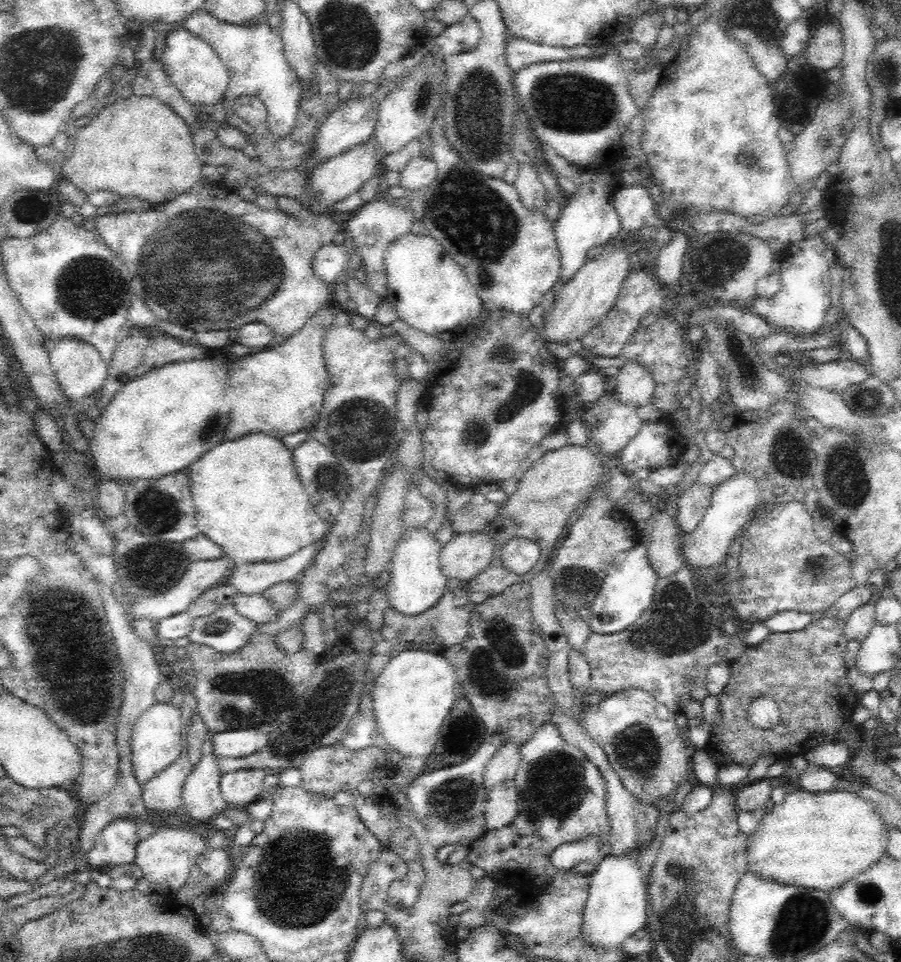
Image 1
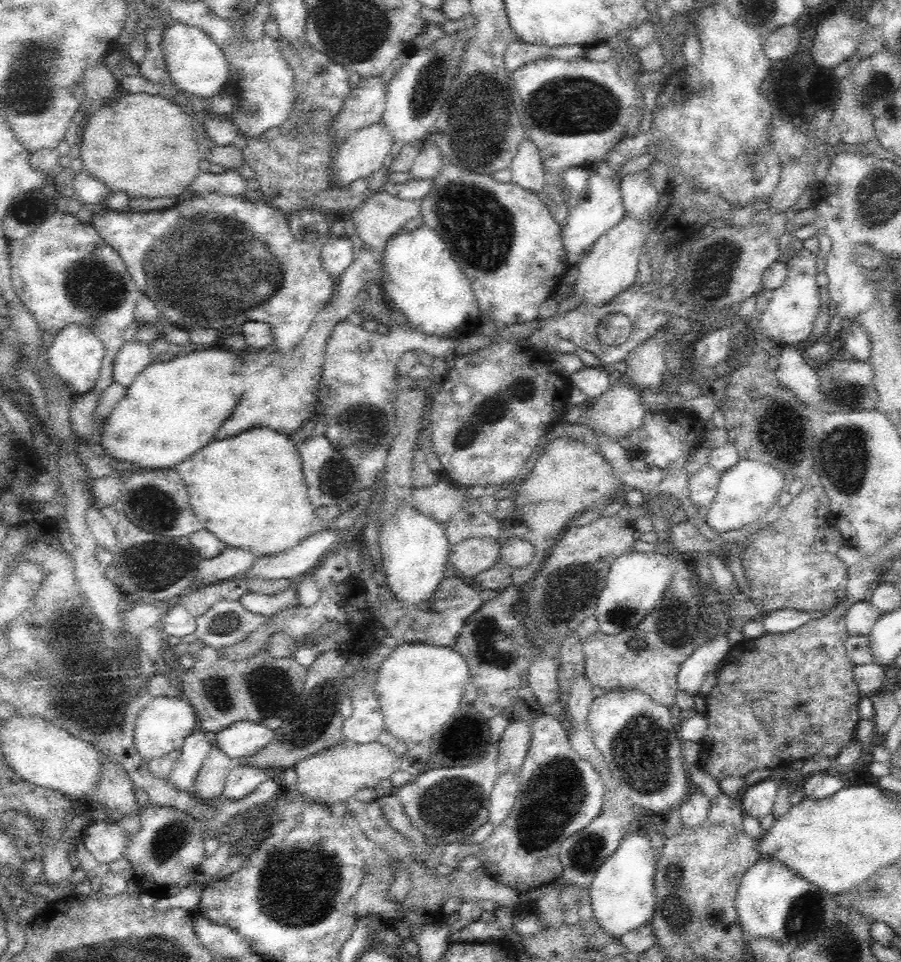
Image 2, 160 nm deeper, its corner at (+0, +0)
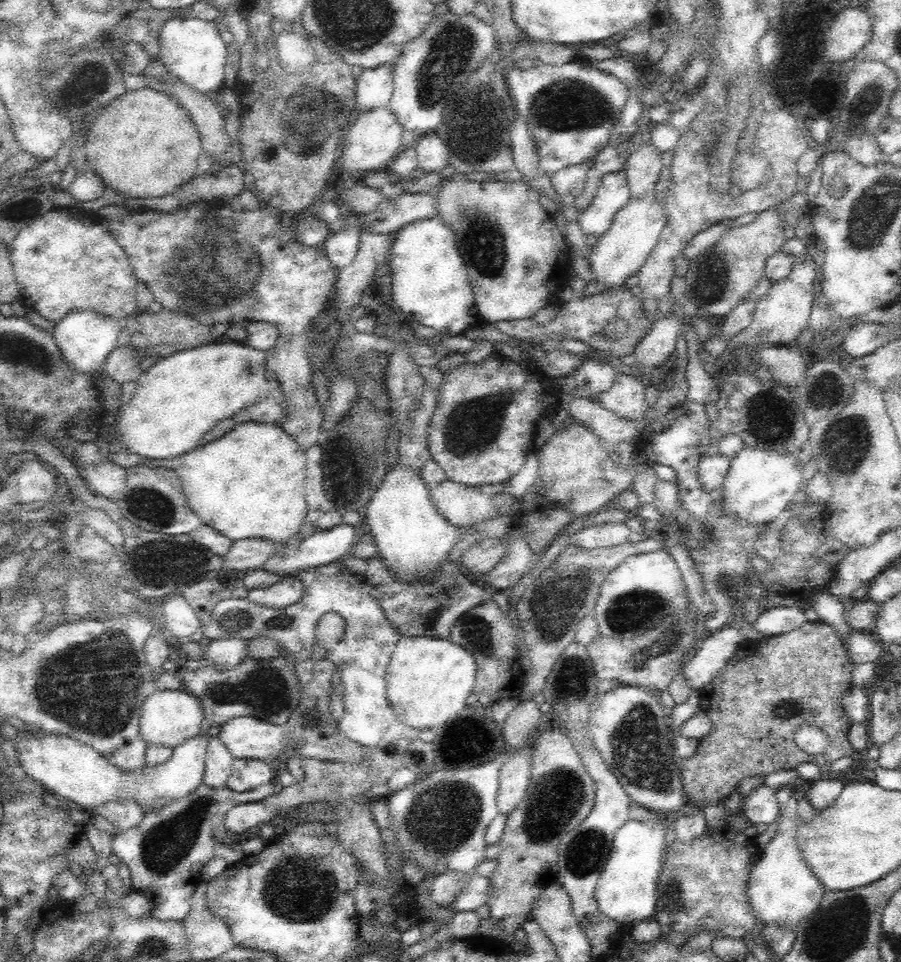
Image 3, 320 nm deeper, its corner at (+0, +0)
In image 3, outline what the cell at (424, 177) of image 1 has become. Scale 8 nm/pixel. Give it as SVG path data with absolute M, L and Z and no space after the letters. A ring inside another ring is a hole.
M435 131L419 136L413 144L417 154L417 167L424 172L444 170L449 166L448 149Z

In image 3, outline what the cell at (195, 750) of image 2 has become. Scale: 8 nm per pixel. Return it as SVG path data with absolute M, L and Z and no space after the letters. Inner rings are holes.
M18 731L16 743L16 758L20 761L20 767L26 771L28 778L34 779L36 783L42 786L46 793L55 794L61 800L68 800L71 804L79 808L95 808L110 800L118 798L131 798L145 808L154 808L156 802L159 804L168 804L174 799L188 796L199 784L203 783L205 772L205 754L209 737L205 731L199 735L185 740L182 744L173 748L172 756L165 762L156 766L146 767L143 771L133 773L124 772L122 769L108 762L96 749L88 744L84 744L74 737L56 734L55 732L24 732Z

